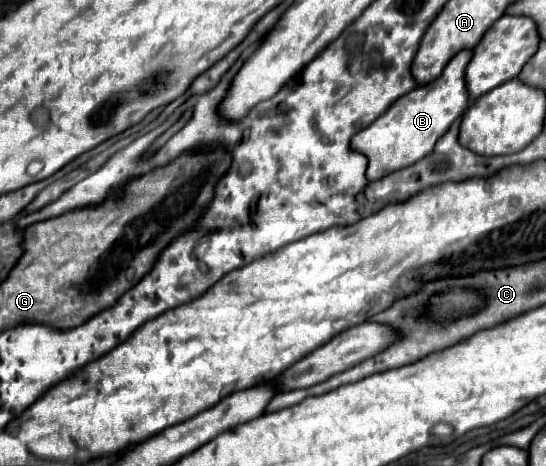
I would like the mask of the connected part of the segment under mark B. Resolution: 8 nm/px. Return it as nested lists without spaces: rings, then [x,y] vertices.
[[[463,50],[459,52],[443,70],[443,76],[439,76],[435,82],[417,86],[407,96],[399,98],[379,120],[375,120],[369,128],[355,134],[351,140],[351,146],[365,154],[369,160],[367,166],[367,178],[379,180],[395,170],[401,170],[409,164],[415,164],[423,156],[431,154],[435,148],[435,142],[443,132],[449,130],[449,126],[463,116],[463,112],[469,106],[469,94],[465,88],[465,70],[471,62],[473,52]]]

